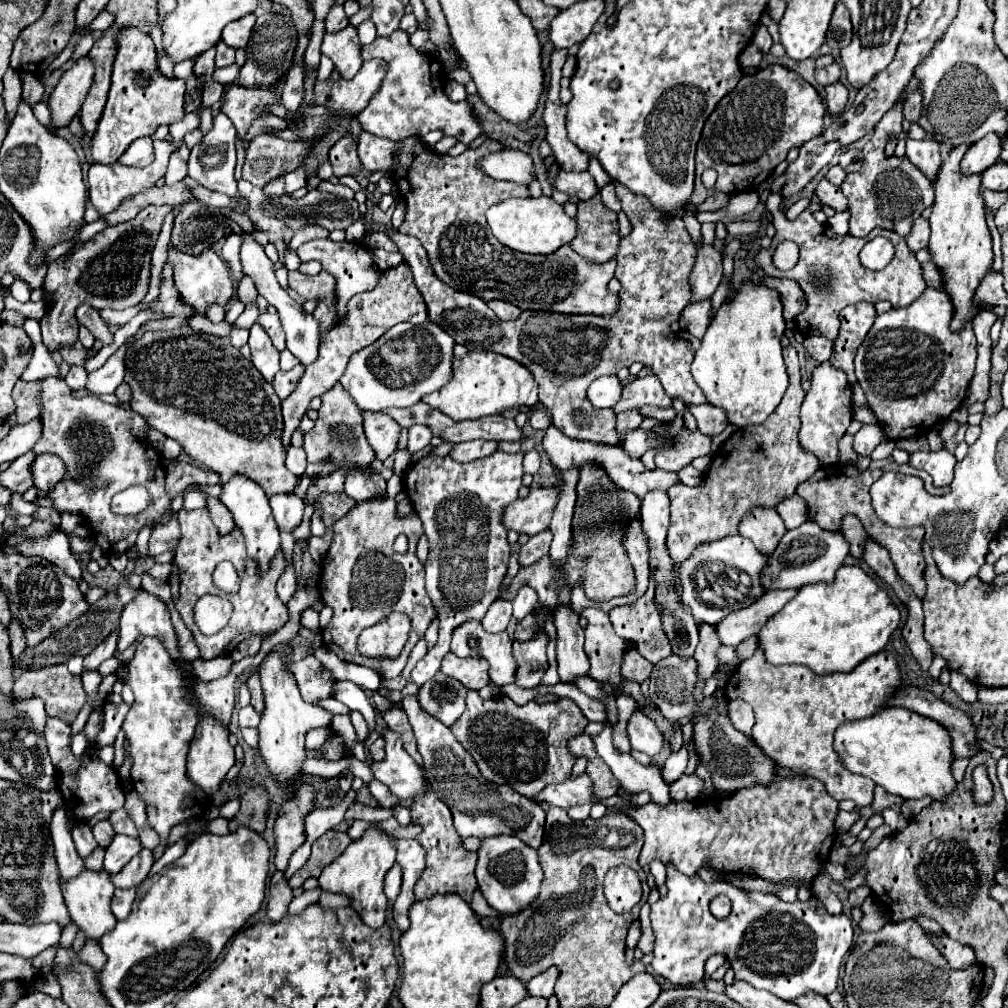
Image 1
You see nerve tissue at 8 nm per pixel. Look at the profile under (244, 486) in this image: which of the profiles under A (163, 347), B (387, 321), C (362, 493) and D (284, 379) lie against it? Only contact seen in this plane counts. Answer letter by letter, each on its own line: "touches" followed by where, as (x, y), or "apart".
A: touches (250, 479)
B: apart
C: apart
D: apart

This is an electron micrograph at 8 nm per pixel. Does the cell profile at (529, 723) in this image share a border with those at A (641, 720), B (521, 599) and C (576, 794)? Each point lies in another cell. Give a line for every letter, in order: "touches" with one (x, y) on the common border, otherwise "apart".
A: apart
B: apart
C: touches (548, 784)

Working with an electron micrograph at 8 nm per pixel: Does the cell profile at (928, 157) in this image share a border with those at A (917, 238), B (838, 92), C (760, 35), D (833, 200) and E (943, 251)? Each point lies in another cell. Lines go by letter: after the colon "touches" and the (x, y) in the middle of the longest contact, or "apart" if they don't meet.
A: apart
B: apart
C: apart
D: apart
E: touches (938, 172)

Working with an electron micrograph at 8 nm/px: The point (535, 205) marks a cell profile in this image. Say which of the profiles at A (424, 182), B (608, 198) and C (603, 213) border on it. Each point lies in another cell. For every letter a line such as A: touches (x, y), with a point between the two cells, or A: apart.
A: touches (505, 245)
B: apart
C: touches (575, 232)

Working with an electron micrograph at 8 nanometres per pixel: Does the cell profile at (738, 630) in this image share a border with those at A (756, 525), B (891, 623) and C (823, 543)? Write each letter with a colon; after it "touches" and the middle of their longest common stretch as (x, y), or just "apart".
A: apart
B: touches (776, 612)
C: touches (779, 590)

